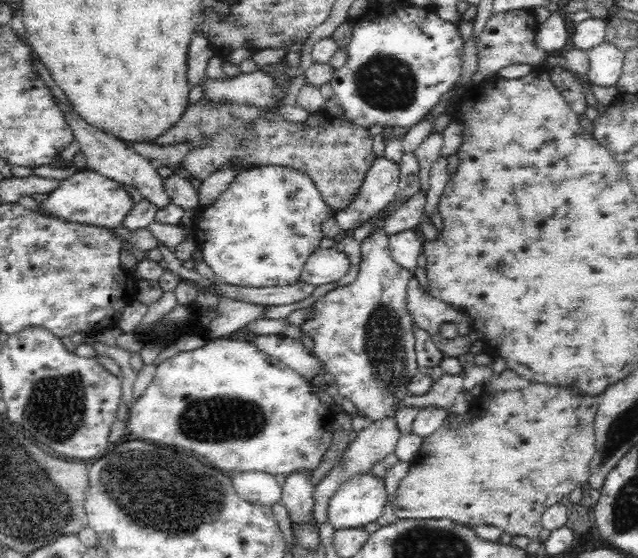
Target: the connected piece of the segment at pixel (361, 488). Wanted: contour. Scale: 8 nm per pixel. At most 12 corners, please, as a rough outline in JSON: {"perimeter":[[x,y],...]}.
{"perimeter":[[355,476],[329,500],[336,531],[382,514],[383,479]]}

